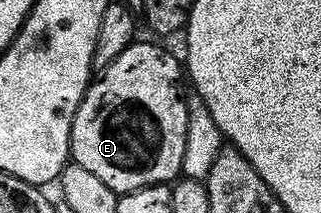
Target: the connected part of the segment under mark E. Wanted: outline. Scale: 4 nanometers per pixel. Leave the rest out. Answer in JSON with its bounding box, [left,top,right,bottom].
[70,41,190,193]

